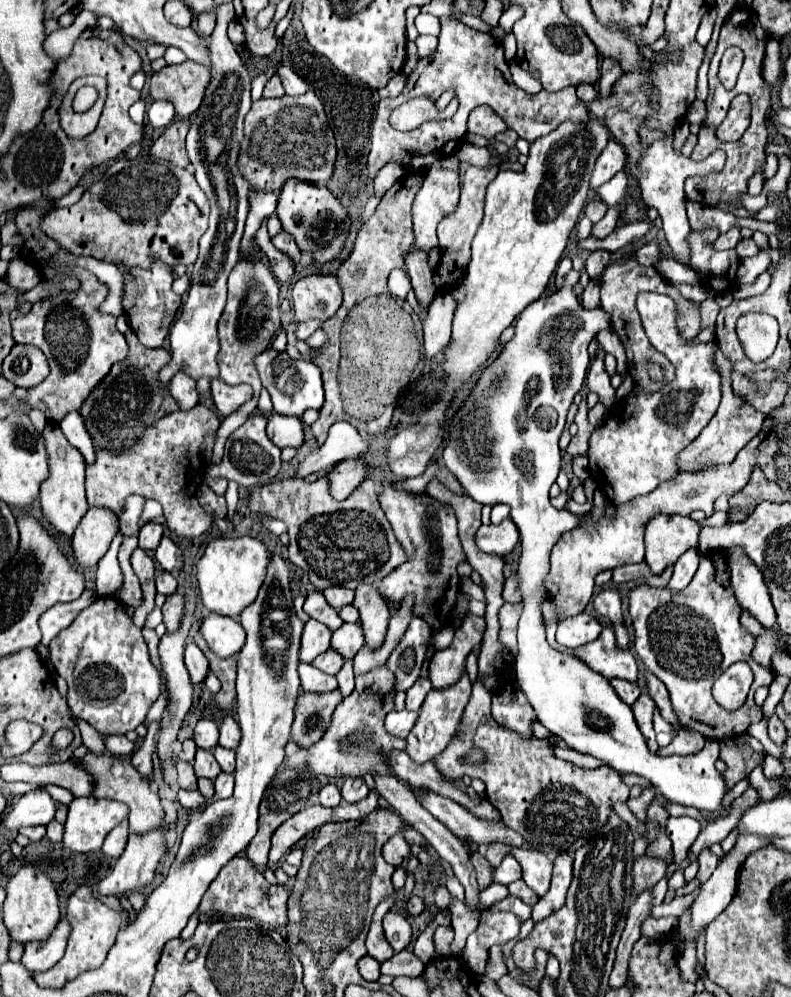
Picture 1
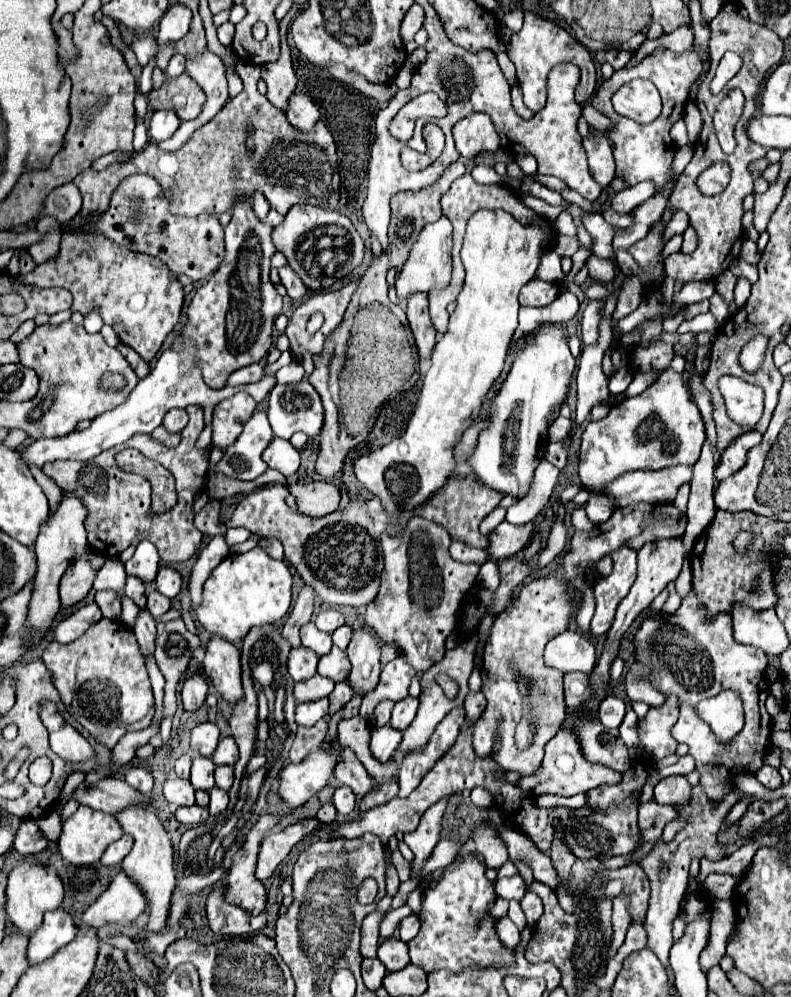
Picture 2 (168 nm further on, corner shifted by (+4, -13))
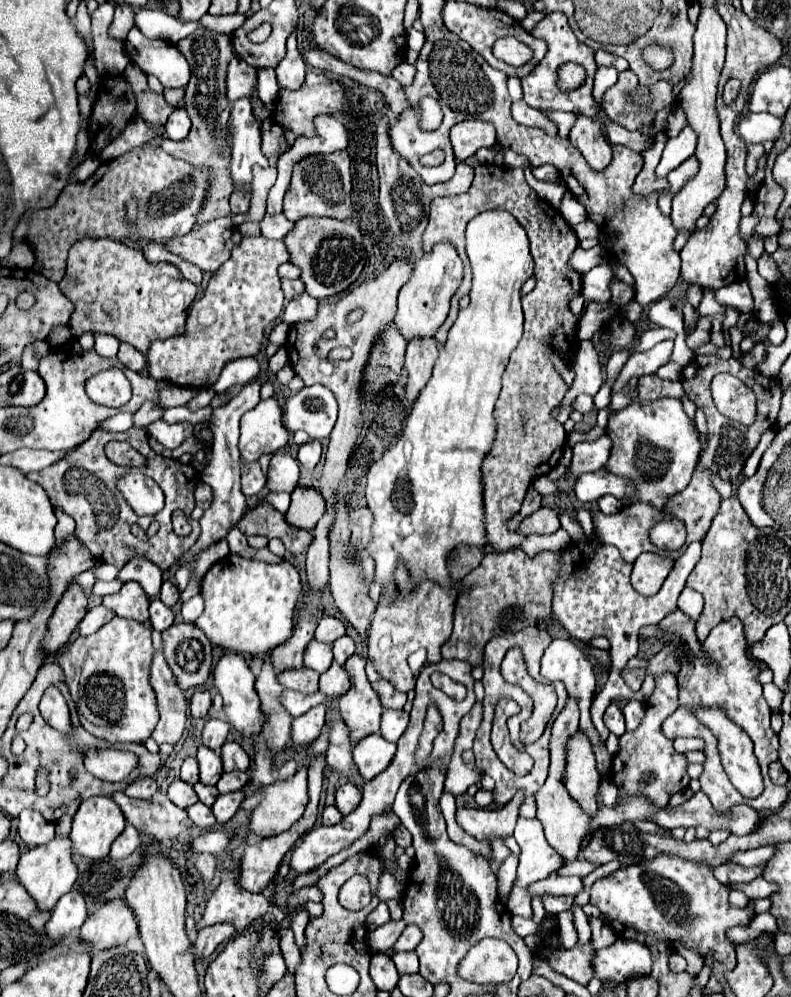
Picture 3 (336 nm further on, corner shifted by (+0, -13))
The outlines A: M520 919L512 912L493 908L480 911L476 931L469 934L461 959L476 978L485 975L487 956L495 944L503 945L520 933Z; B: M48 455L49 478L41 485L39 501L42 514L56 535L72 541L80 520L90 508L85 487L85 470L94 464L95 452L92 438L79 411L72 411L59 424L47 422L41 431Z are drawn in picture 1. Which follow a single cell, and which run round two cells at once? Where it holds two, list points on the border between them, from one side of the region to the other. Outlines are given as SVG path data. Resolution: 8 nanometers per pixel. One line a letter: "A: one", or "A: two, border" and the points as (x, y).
A: one
B: two, border (59, 424), (63, 436), (79, 451), (87, 465)

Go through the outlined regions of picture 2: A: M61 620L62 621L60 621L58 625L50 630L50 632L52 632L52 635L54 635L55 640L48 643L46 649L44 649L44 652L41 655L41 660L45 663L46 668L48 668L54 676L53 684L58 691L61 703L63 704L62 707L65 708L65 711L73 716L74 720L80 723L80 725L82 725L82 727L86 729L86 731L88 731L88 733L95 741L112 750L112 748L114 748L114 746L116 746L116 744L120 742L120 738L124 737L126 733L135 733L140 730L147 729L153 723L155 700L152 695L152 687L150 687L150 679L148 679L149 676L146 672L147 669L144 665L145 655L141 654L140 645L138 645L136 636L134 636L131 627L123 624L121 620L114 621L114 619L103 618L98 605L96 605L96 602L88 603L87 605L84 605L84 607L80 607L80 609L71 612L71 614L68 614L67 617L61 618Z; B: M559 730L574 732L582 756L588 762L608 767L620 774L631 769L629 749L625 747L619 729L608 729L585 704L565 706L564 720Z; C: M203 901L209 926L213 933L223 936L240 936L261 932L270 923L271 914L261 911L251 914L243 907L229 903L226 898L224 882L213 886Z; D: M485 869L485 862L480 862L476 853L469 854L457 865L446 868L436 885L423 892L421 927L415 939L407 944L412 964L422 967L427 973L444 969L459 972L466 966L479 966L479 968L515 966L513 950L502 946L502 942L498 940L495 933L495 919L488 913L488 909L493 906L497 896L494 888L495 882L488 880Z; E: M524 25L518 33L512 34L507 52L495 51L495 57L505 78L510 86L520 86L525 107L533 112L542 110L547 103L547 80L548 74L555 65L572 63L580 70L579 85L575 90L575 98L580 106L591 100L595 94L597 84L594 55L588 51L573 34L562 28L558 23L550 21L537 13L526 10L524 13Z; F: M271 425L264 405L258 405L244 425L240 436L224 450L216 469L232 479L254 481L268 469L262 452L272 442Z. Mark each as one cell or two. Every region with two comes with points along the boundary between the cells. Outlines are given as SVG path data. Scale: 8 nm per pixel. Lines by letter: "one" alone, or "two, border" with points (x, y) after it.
A: two, border (102, 618), (94, 622), (74, 640), (69, 642), (54, 640)
B: one
C: one
D: one
E: two, border (507, 52), (506, 54), (514, 66), (516, 84)
F: one

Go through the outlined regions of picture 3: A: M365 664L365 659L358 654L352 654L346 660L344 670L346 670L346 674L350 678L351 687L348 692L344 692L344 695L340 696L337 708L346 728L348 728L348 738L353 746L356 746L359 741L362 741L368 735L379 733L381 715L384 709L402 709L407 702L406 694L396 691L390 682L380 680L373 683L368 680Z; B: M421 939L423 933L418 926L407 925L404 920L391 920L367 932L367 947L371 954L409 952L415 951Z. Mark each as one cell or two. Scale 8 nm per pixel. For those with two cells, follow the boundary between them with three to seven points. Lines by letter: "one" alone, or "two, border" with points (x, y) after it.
A: two, border (371, 682), (370, 686), (376, 693), (383, 709)
B: two, border (407, 926), (401, 931), (391, 946), (391, 952)

